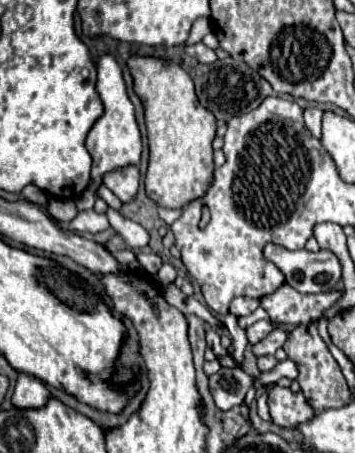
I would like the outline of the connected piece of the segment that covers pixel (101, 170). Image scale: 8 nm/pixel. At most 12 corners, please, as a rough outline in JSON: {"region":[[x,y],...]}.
{"region":[[98,61],[104,115],[86,137],[88,189],[106,173],[138,165],[142,137],[122,71]]}

